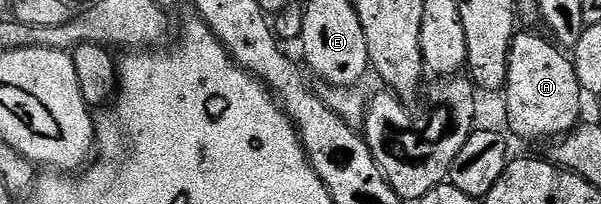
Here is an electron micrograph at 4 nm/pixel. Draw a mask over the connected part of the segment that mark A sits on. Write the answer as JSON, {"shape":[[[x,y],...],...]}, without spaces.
{"shape":[[[520,32],[512,39],[508,57],[508,85],[504,87],[502,97],[504,110],[508,113],[508,126],[518,137],[555,140],[569,130],[575,130],[581,121],[582,91],[571,57],[541,34]]]}

